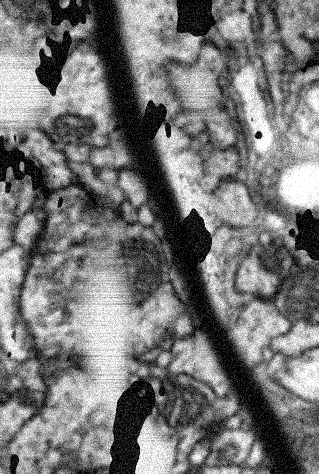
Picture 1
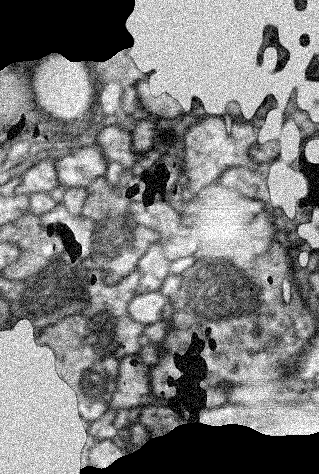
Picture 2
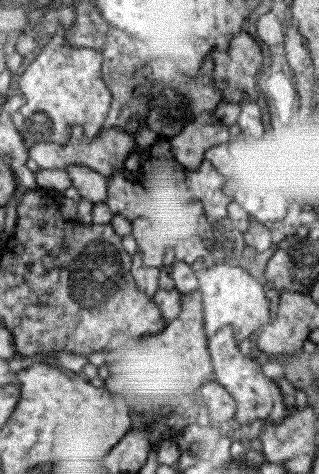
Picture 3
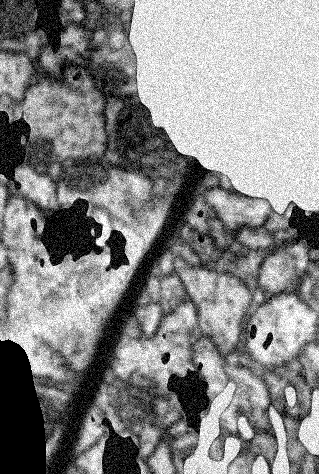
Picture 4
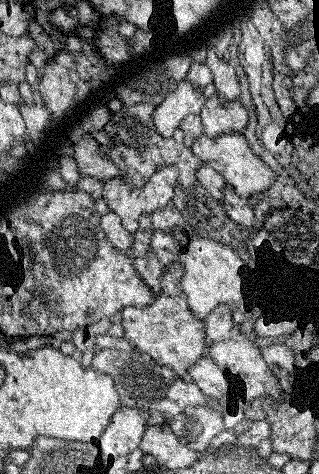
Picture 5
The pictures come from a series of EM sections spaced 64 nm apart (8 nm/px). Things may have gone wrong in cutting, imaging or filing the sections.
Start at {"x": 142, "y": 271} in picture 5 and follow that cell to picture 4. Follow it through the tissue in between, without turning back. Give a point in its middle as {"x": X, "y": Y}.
{"x": 149, "y": 318}

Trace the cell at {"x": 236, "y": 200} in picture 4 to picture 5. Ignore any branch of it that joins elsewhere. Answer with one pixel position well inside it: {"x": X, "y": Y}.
{"x": 244, "y": 172}

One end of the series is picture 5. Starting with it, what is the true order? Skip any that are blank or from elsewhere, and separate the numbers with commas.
5, 3, 1, 2, 4

